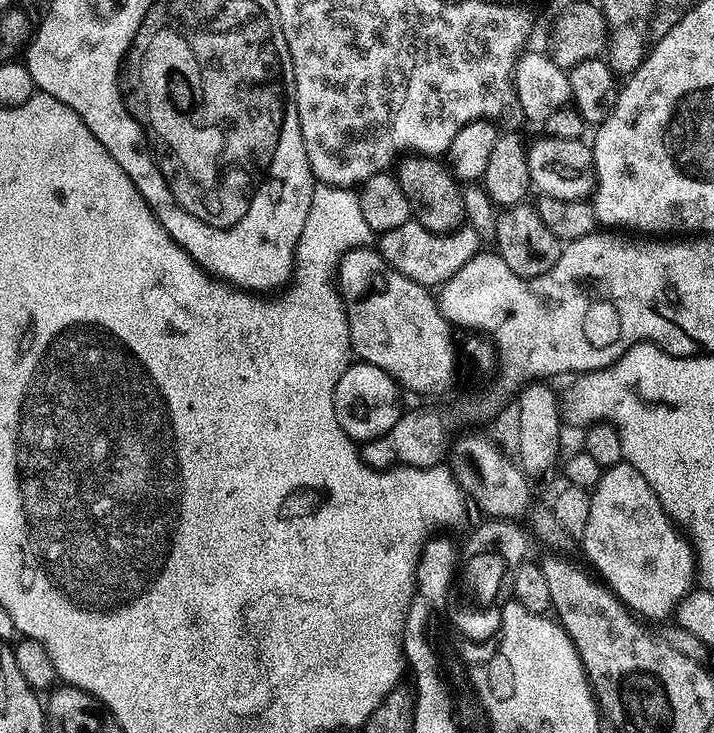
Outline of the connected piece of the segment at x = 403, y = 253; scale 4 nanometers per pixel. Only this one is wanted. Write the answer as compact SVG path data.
M414 218L394 230L379 233L378 244L379 240L381 258L398 270L398 274L425 286L439 286L454 278L454 274L458 274L458 270L462 270L462 266L466 266L466 262L470 262L482 248L482 237L472 228L461 226L453 232L434 233Z

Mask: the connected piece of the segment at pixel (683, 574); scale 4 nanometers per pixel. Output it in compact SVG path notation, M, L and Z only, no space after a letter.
M627 462L603 469L598 486L591 489L591 494L590 518L586 521L586 534L582 538L584 552L593 564L591 567L637 617L645 621L664 620L667 616L669 619L679 607L680 601L693 591L698 576L697 553L689 537L668 517L654 490L650 490L646 478L642 478L642 474L638 474L638 470L634 470L634 466Z

